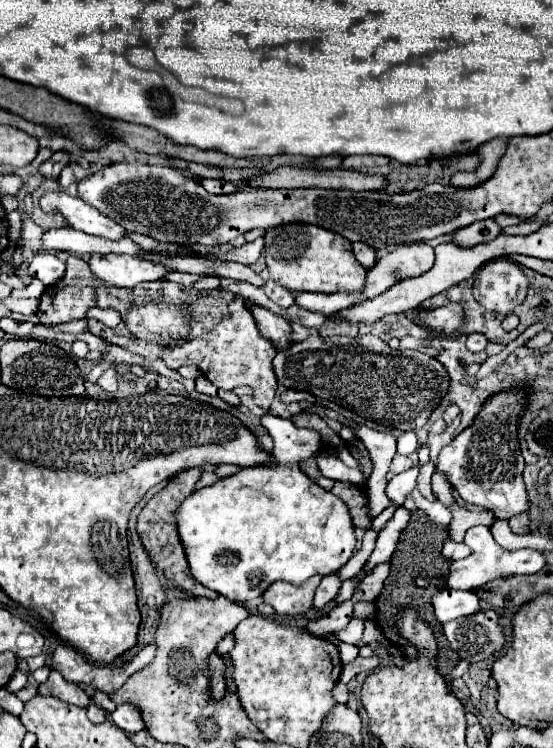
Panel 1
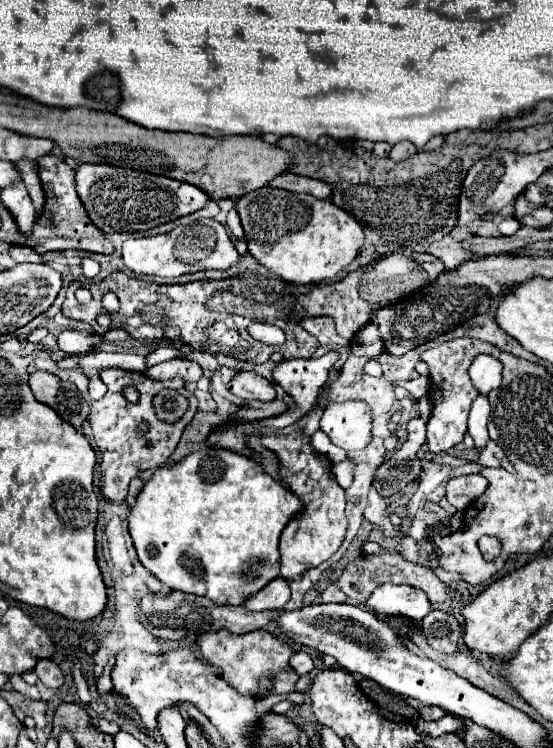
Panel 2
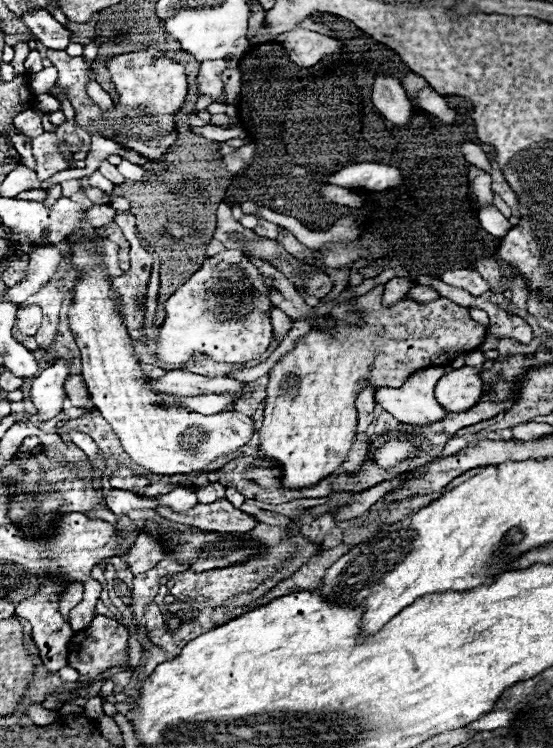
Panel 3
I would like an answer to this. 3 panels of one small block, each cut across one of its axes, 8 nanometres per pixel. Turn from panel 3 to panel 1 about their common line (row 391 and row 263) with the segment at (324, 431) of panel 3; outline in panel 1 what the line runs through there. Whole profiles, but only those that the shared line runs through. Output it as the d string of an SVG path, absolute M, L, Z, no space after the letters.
M288 224L284 228L272 228L266 232L264 256L272 280L292 292L364 292L368 270L362 268L354 258L352 244L346 238L324 228L312 224Z

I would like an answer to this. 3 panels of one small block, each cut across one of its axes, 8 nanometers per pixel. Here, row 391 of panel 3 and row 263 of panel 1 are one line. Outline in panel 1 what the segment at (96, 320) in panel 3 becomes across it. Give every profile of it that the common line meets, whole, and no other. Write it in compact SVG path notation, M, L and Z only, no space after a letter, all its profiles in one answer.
M92 254L90 256L92 274L104 284L132 288L138 282L162 280L168 272L164 266L152 264L140 256L118 256L118 254Z

